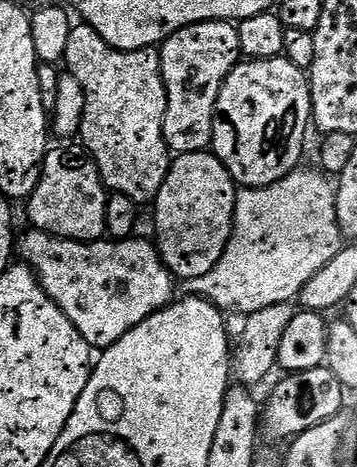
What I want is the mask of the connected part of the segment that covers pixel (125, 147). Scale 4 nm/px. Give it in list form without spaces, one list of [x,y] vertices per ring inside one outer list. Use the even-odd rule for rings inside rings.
[[[76,24],[70,32],[70,44],[66,44],[63,61],[68,62],[67,69],[78,78],[78,83],[85,90],[85,114],[81,118],[78,138],[96,162],[104,177],[104,185],[109,191],[125,194],[137,204],[151,203],[162,188],[170,165],[170,151],[164,139],[168,93],[164,87],[159,49],[116,50],[102,40],[92,26]]]

